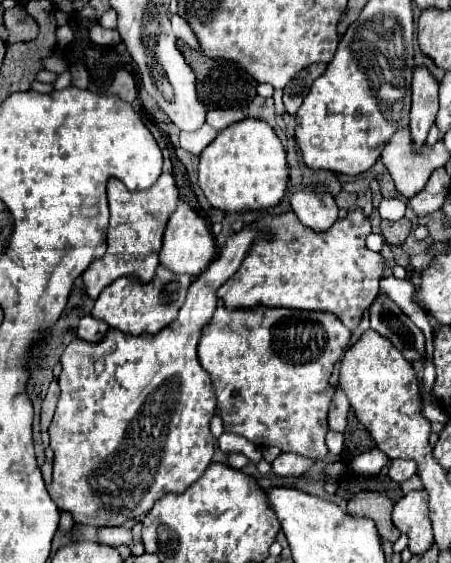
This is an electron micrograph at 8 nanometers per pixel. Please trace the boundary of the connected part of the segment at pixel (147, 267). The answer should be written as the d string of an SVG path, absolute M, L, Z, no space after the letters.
M162 173L158 181L146 191L128 191L118 179L108 181L108 203L110 203L110 239L104 259L98 259L82 275L86 295L96 299L98 293L116 281L118 277L134 277L140 283L148 283L158 267L158 253L162 247L162 233L166 221L178 203L178 187L172 173Z

